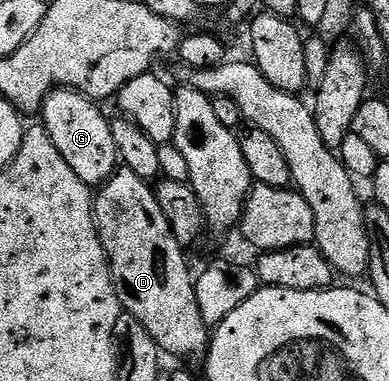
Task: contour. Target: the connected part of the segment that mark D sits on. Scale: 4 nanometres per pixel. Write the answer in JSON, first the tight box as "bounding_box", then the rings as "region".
{"bounding_box":[92,169,210,356],"region":[[[127,169],[116,170],[95,192],[92,216],[102,249],[108,254],[121,308],[144,326],[165,356],[207,356],[210,329],[202,321],[202,309],[198,309],[194,275],[188,272],[185,248],[178,245],[170,221],[162,217],[162,205],[158,205],[149,180]]]}

